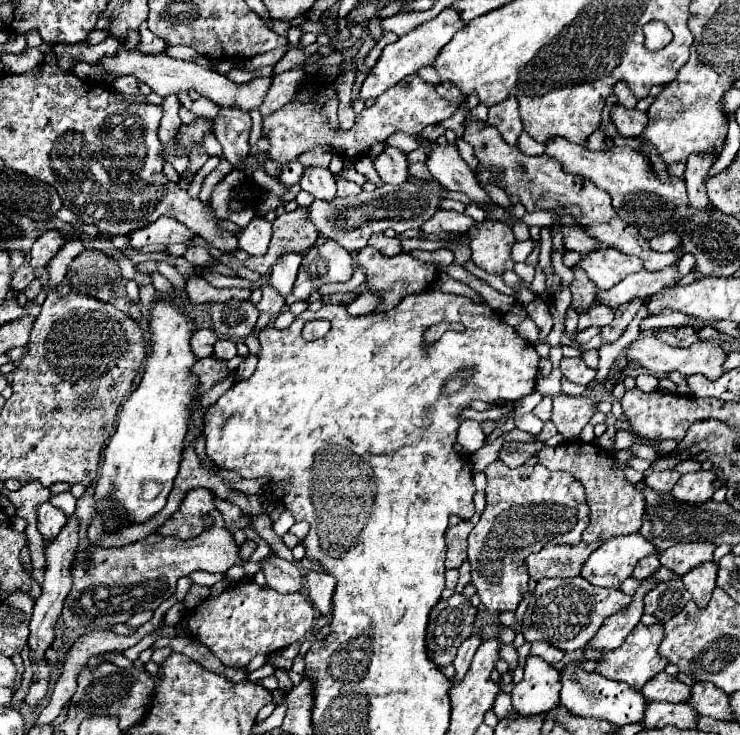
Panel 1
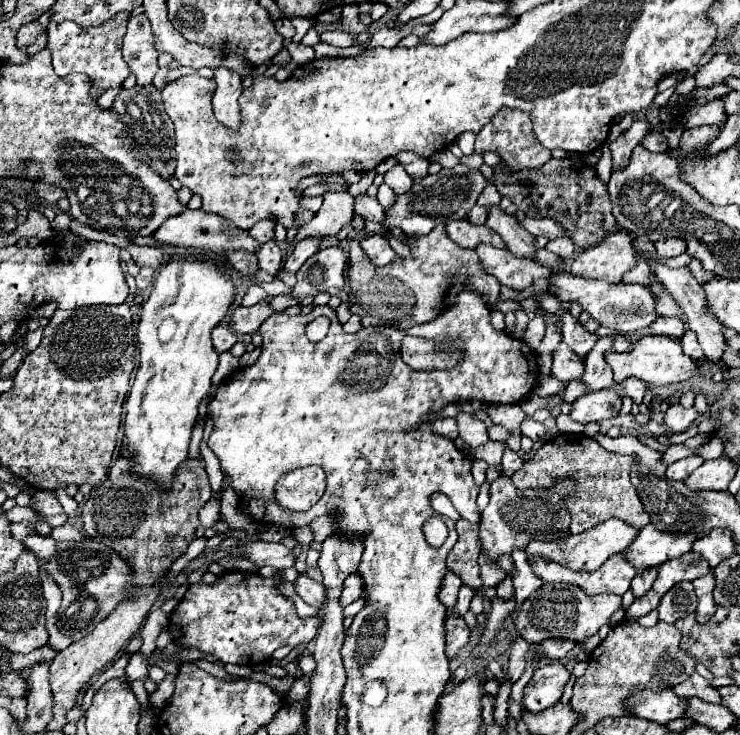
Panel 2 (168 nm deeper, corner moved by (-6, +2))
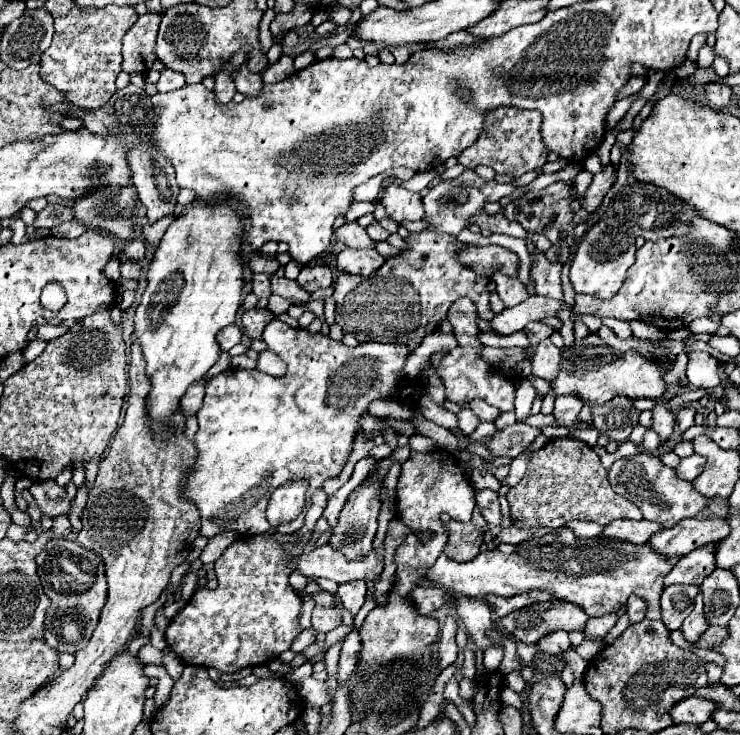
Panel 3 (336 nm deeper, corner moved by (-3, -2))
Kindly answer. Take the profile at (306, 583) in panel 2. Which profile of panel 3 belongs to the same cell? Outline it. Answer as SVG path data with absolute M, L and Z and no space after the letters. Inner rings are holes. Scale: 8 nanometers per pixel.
M315 606L311 624L317 632L329 632L341 624L341 612L337 608L327 608L327 606Z

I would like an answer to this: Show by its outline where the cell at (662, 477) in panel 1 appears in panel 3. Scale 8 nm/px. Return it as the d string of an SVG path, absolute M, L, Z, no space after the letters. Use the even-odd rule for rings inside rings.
M693 454L693 456L683 458L683 460L679 462L679 466L675 468L675 474L677 474L681 480L691 482L691 480L695 480L695 478L701 474L703 466L705 466L705 458L699 456L699 454Z

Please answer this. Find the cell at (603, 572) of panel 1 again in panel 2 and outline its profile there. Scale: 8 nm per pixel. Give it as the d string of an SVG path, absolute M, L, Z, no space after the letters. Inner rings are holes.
M646 524L640 530L640 536L634 540L632 548L624 550L622 554L636 564L636 568L650 568L660 566L672 558L678 558L692 550L692 544L696 542L698 534L678 534L678 532L660 532L652 528L652 524Z

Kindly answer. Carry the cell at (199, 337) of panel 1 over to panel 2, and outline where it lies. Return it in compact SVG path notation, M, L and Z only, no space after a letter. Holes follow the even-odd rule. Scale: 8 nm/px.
M220 324L214 328L212 332L212 342L214 342L214 348L216 352L228 352L234 344L236 344L236 334L232 332L232 328L228 328L228 324Z

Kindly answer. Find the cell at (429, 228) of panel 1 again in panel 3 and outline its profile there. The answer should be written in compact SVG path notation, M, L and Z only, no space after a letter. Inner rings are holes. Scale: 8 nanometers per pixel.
M465 244L461 252L457 252L457 260L485 278L491 278L493 272L497 270L501 270L507 276L517 276L517 264L519 264L517 254L513 254L503 246L493 244L489 246Z

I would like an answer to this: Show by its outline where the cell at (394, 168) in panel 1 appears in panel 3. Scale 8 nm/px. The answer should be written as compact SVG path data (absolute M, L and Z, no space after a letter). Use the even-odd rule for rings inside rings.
M389 184L381 202L383 202L387 214L397 222L401 222L401 220L421 220L423 218L421 196L417 192Z

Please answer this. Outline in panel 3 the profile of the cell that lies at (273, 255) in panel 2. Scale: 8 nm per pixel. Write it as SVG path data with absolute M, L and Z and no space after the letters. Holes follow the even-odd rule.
M269 274L269 280L271 280L271 290L275 294L289 298L295 304L305 304L309 300L309 294L295 280L287 280L285 276L277 276L277 274Z

